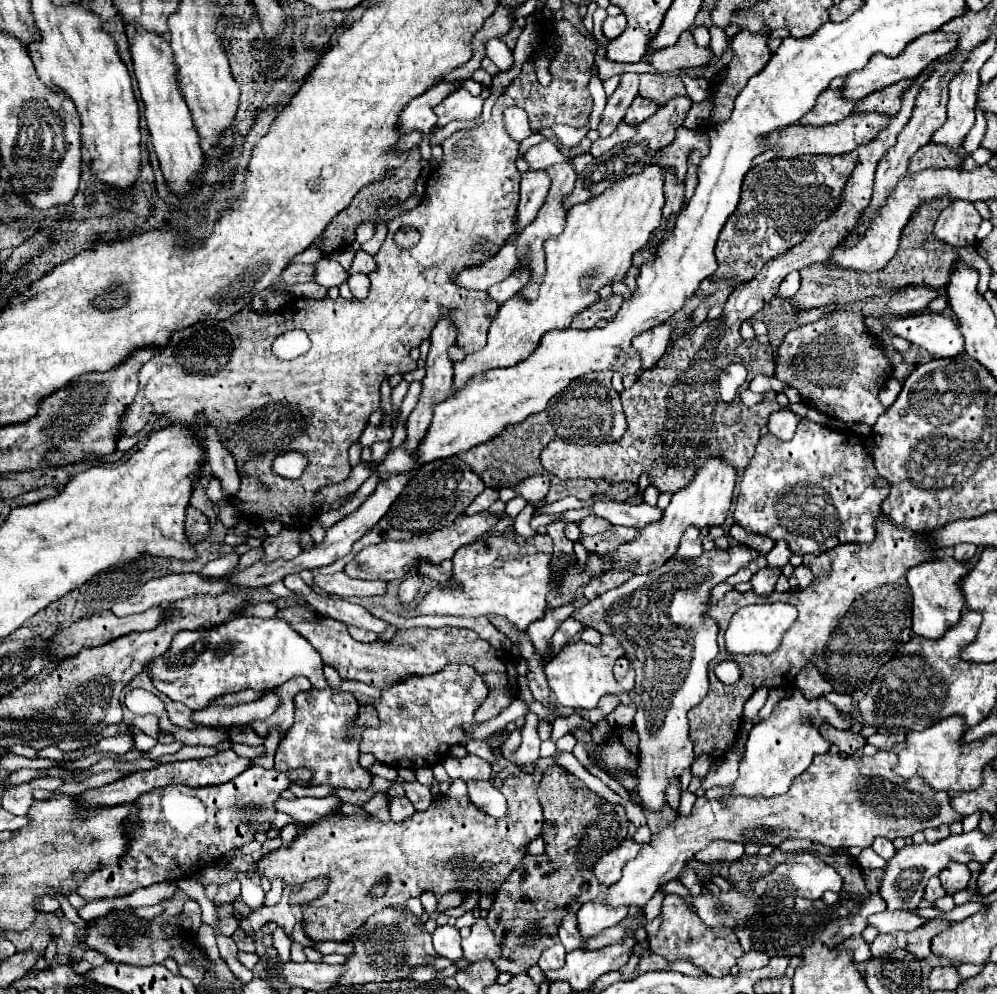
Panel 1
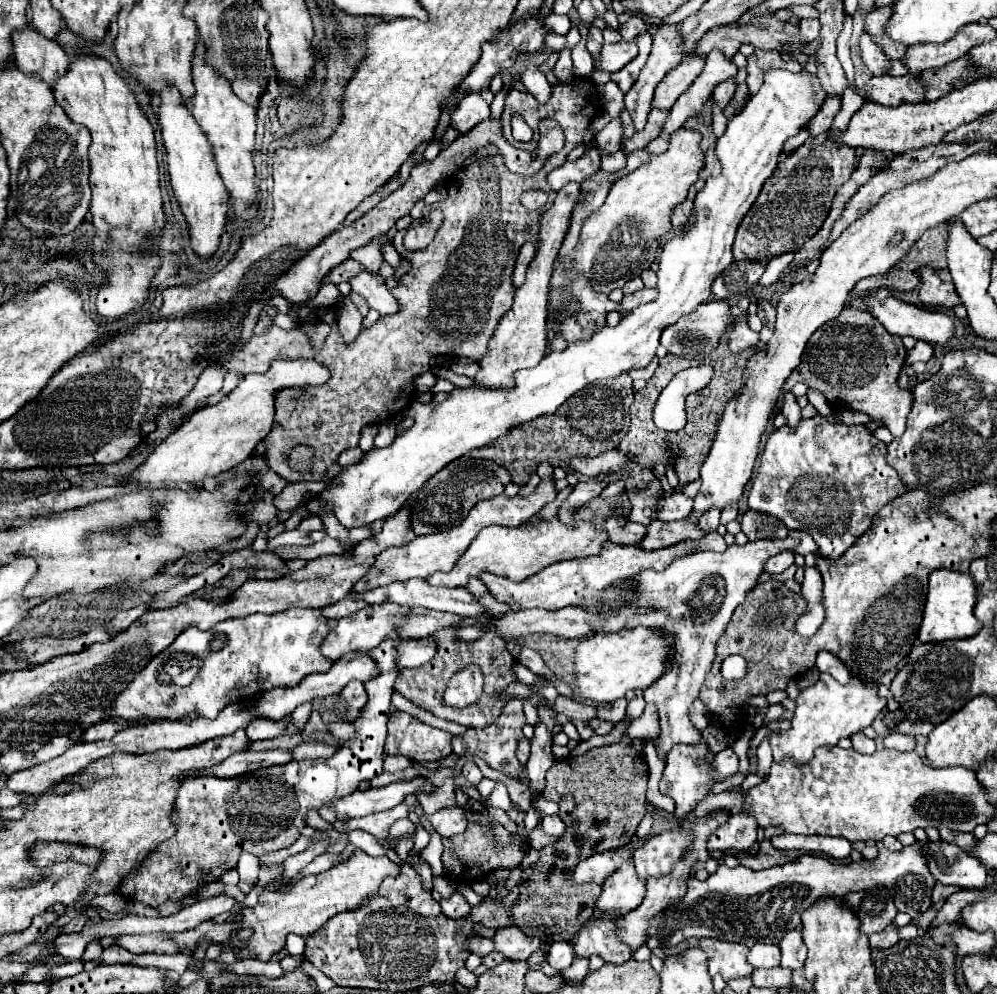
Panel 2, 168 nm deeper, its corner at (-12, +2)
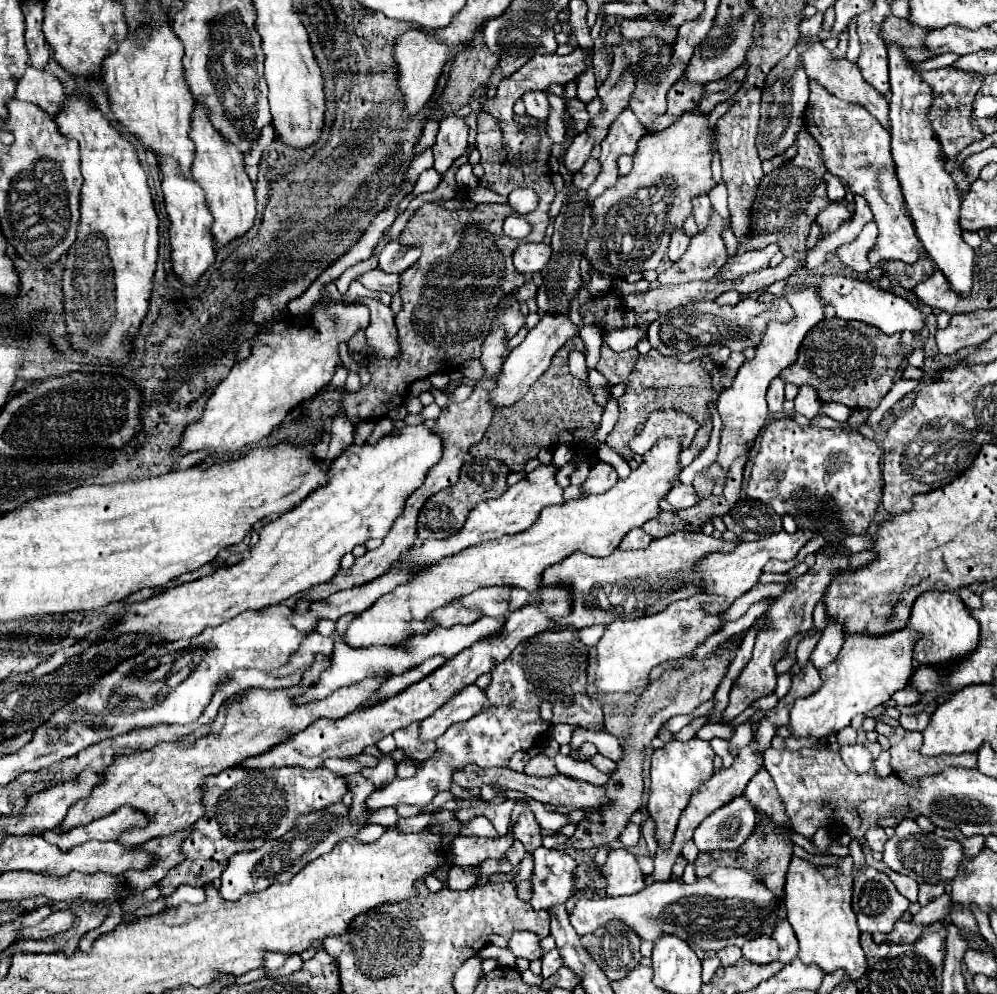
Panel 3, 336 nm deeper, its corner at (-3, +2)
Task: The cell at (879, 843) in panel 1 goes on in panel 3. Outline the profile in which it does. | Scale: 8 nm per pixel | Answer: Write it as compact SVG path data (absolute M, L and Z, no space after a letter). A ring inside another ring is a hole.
M870 828L868 834L866 834L866 840L868 840L868 846L876 852L882 852L884 850L884 842L888 840L888 836L884 834L882 828Z

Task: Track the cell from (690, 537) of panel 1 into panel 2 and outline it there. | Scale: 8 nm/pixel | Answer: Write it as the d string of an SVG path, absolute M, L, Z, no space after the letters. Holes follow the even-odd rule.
M709 508L709 512L705 510L705 512L701 514L701 520L699 520L701 528L707 530L707 532L717 530L717 526L719 526L719 514L721 514L721 510L717 510L717 508Z

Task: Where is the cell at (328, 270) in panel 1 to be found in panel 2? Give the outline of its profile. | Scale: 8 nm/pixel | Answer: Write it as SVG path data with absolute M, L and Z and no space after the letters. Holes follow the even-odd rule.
M384 261L379 270L379 274L369 274L361 272L359 276L351 278L349 284L353 292L361 294L367 300L367 306L377 310L381 316L385 314L395 314L399 310L399 304L395 296L385 288L385 280L393 274L393 268Z

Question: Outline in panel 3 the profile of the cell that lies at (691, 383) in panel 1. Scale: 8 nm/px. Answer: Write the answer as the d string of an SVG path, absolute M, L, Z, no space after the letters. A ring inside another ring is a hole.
M650 350L646 356L638 358L638 364L634 372L628 378L628 388L624 396L618 398L620 406L620 418L614 426L614 430L608 434L606 444L616 450L624 458L632 458L634 452L628 446L632 436L636 434L636 428L640 424L648 422L648 416L656 410L680 410L686 416L694 418L700 426L704 426L706 420L712 420L710 404L714 404L722 392L720 380L728 376L728 370L724 366L718 366L710 356L702 356L690 364L678 362L674 356L664 356L658 350ZM666 380L672 380L670 386Z

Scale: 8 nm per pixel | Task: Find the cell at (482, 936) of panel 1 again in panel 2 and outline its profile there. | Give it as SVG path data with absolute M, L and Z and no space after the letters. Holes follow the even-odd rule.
M517 926L499 928L493 942L495 942L495 948L507 956L507 960L527 960L531 954L541 950L541 940L527 936Z

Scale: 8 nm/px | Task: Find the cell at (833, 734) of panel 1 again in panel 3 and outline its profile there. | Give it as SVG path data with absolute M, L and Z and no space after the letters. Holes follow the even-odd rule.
M846 744L846 746L842 746L840 748L840 756L842 756L844 764L850 770L854 770L854 772L866 772L866 770L870 770L872 760L874 760L870 756L868 748L862 746L862 744Z

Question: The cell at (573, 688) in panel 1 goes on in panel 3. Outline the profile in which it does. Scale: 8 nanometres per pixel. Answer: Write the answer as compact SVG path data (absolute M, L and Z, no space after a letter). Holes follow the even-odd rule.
M696 594L692 598L672 602L662 612L632 618L632 620L616 620L608 624L604 636L596 644L598 692L632 692L634 688L644 686L648 682L648 674L654 666L694 652L696 646L710 632L716 632L720 624L720 616L706 614L702 610L702 602L718 602L718 598ZM684 626L686 632L682 632Z

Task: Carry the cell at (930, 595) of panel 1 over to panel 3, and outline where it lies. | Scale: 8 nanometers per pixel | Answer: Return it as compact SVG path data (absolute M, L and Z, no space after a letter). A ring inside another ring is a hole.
M928 590L920 594L912 606L910 626L920 634L914 644L914 660L918 664L946 664L972 652L978 644L978 622L970 616L970 610L956 592Z

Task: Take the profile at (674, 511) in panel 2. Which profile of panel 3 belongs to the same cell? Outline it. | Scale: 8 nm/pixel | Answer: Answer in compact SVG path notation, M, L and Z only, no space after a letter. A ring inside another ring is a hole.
M678 484L670 490L670 494L666 496L666 500L672 504L672 508L690 508L698 502L696 498L696 492L692 486L684 486L684 484Z

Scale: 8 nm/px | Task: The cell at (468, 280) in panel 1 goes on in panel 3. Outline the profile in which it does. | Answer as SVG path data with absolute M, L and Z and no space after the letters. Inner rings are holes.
M520 244L514 252L514 266L520 274L540 272L550 260L552 248L548 244Z

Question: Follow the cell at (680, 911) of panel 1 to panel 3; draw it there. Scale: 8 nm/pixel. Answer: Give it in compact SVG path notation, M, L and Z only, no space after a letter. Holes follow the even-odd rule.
M732 946L732 948L722 948L722 950L718 950L716 956L720 958L720 966L732 966L732 964L736 964L736 962L740 960L742 952L740 952L740 948Z

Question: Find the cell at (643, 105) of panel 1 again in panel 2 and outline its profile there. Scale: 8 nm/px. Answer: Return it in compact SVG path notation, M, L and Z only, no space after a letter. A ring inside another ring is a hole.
M693 52L685 54L685 58L669 70L665 80L657 84L655 96L653 96L653 106L657 108L671 108L673 102L691 86L691 82L701 74L705 66L705 58L695 56Z

